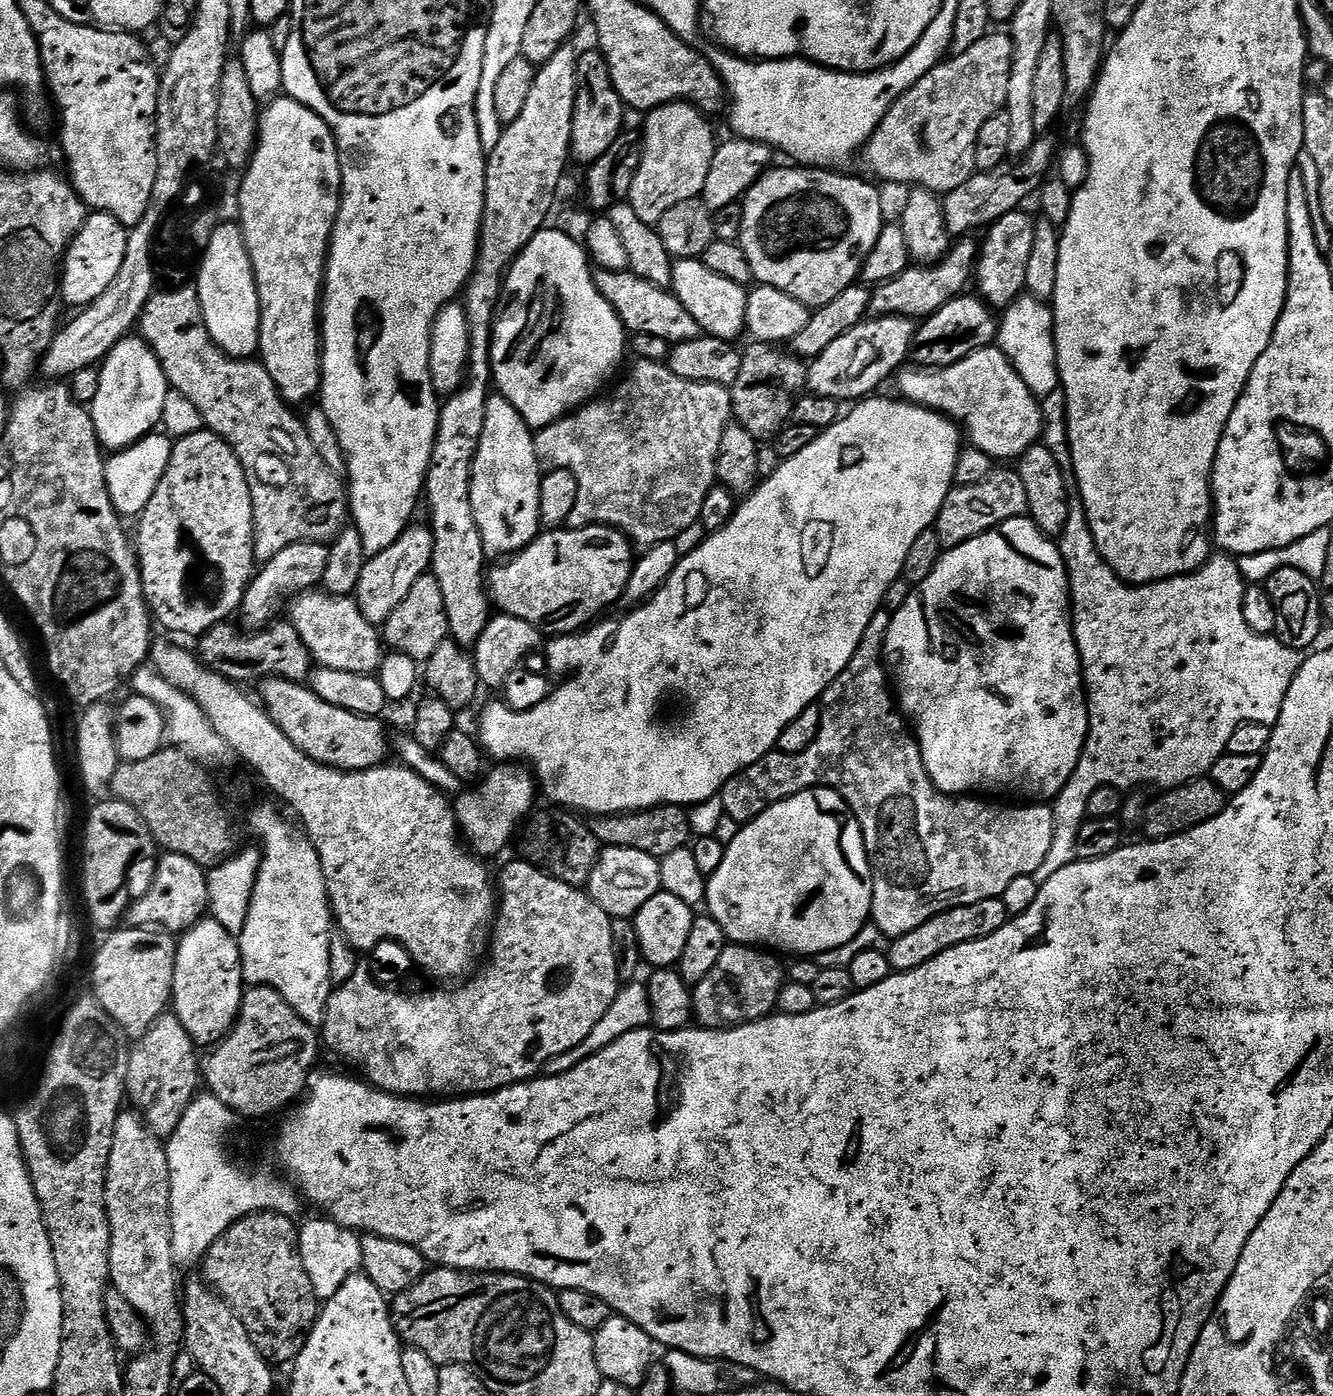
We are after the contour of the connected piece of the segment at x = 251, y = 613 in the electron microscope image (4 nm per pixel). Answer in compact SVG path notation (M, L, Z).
M303 540L286 546L286 550L278 550L278 554L274 554L274 558L263 561L262 567L253 575L252 582L248 586L248 593L244 596L242 616L244 612L245 622L243 621L243 623L248 626L267 625L277 619L275 616L283 608L285 611L286 601L289 597L301 590L308 590L319 585L326 574L329 549L327 543L318 540Z

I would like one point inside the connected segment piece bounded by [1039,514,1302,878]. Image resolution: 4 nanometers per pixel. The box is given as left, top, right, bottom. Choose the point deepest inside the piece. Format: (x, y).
(1175, 667)

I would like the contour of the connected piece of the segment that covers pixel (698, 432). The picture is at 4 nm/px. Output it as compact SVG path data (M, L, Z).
M643 358L637 359L635 362L637 364L629 370L628 377L613 390L612 396L605 395L603 398L588 401L583 408L578 408L575 412L563 416L558 422L539 429L535 433L535 438L536 449L540 452L541 461L552 468L571 469L580 483L578 502L574 506L570 518L566 521L567 527L587 528L590 524L623 526L630 530L631 535L637 541L640 539L644 546L651 546L659 544L661 540L675 541L676 536L682 535L687 528L692 528L696 523L698 525L701 523L706 498L710 494L710 490L717 487L718 484L716 471L720 462L720 447L722 446L722 436L726 434L729 424L733 423L734 420L734 396L725 385L706 382L705 380L689 380L685 376L680 376L679 373L672 371L667 363Z

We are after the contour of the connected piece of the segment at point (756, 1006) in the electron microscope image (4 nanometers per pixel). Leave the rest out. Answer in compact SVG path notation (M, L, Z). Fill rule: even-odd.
M729 943L724 948L722 958L714 962L714 970L699 980L694 988L694 1004L709 1016L709 1021L723 1022L728 1026L746 1024L753 1020L763 1020L780 1003L780 992L786 983L786 964L783 964L772 952L763 952L760 948L747 948L744 944Z

